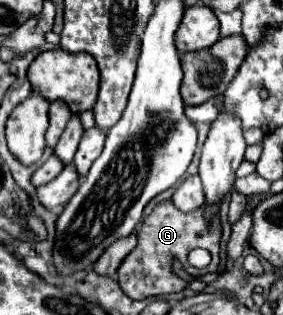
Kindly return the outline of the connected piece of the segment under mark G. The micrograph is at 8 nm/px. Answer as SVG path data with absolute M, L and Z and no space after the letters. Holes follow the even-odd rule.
M162 201L156 205L156 209L144 219L142 229L138 231L138 245L136 249L122 261L120 269L118 269L118 285L122 287L122 291L130 297L130 299L148 299L148 297L156 297L156 295L168 295L168 293L178 293L182 291L188 281L180 279L174 271L172 271L172 259L180 259L182 267L186 273L190 275L206 275L206 273L214 273L220 265L220 237L222 237L222 229L220 229L220 219L216 217L210 225L206 225L204 219L204 207L190 211L190 213L182 213L176 211L176 207L172 207L172 201ZM196 247L208 249L212 255L212 261L206 269L194 269L188 263L188 253Z

